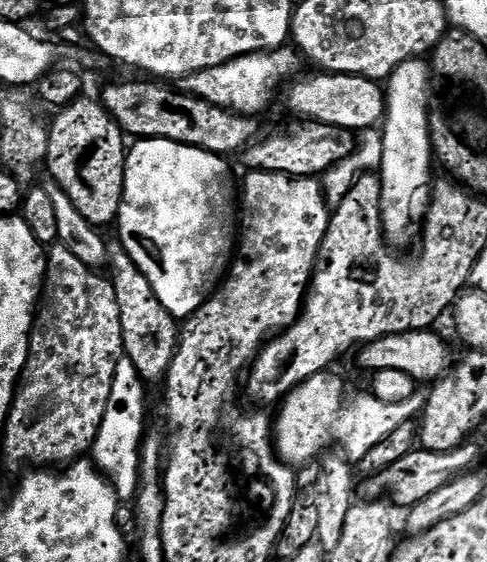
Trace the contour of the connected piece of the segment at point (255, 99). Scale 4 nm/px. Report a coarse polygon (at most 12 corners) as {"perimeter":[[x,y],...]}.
{"perimeter":[[293,47],[249,53],[184,78],[185,93],[261,115],[298,76]]}

